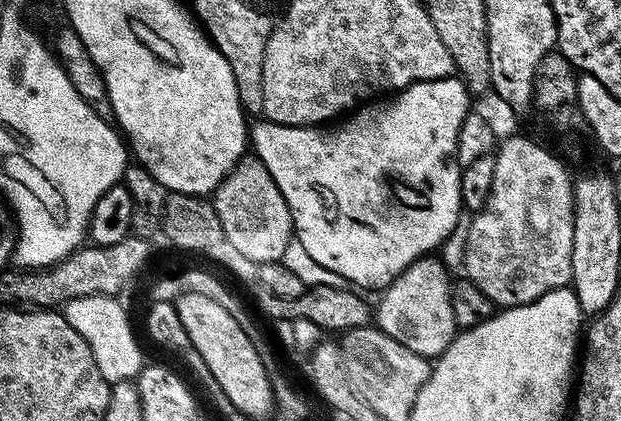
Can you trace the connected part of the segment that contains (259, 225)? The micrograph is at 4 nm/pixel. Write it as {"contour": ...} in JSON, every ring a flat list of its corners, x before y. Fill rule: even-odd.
{"contour":[[256,156,242,157,240,163,229,172,227,178,212,195,213,209,219,214,220,225,223,226,224,234,230,239,231,246,246,255,247,260,256,265,267,262,278,262,284,259,286,248,294,237,293,219,290,207,283,198,282,191,275,184,271,172,263,166]]}

